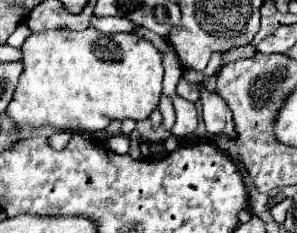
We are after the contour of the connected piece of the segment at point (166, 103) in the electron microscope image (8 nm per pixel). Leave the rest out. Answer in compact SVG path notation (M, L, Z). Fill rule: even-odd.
M162 95L160 97L160 111L162 111L162 117L164 117L164 121L162 121L162 125L166 127L166 131L172 131L172 127L174 127L174 109L172 109L172 101L166 97L166 95Z

